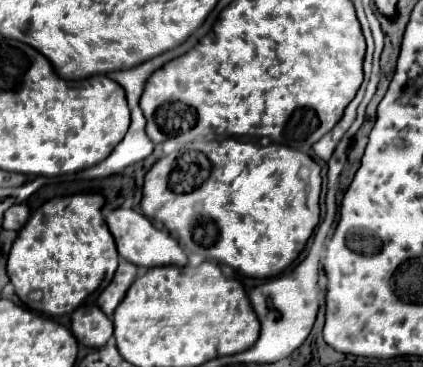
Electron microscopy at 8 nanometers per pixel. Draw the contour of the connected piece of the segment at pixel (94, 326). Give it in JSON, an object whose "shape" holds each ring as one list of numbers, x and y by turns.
{"shape":[[83,305,71,315,71,333,81,345,97,349,113,335,113,321,97,305]]}

